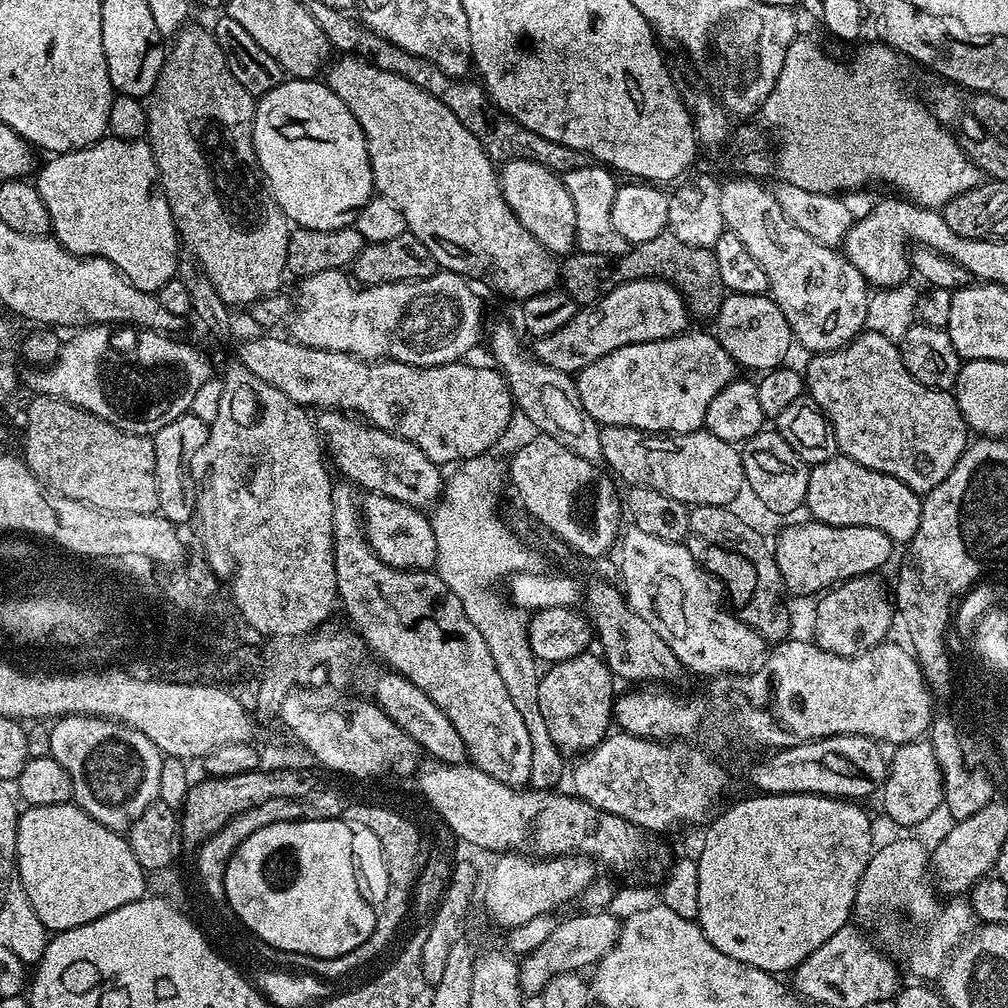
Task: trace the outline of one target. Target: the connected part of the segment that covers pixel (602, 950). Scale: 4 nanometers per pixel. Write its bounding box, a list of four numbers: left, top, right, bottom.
[518,910,619,995]

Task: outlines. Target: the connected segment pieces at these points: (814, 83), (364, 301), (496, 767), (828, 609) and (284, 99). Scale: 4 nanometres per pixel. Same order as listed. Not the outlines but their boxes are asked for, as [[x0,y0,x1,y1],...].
[[762,38,982,209],[290,270,482,368],[387,622,531,788],[814,575,894,656],[254,78,374,230]]

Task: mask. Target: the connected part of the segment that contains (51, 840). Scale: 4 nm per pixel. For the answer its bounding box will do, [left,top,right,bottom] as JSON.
[16,802,146,934]

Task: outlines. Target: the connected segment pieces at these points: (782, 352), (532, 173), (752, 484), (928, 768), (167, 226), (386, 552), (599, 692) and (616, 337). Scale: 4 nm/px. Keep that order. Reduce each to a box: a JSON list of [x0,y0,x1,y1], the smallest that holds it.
[[714,294,794,374],[498,160,576,258],[740,430,810,512],[882,739,944,828],[34,138,182,294],[360,492,438,570],[538,654,614,754],[534,280,690,374]]

